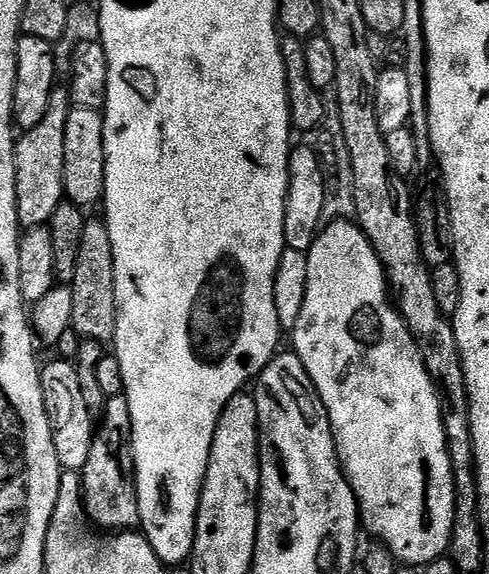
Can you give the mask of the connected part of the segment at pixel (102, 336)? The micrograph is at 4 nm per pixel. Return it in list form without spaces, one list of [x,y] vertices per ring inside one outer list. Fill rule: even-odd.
[[[88,220],[81,236],[81,248],[77,256],[77,268],[73,280],[69,283],[73,292],[73,320],[71,330],[79,333],[80,339],[92,338],[104,344],[115,341],[117,328],[117,300],[115,299],[115,261],[113,260],[113,244],[109,240],[106,221]]]

